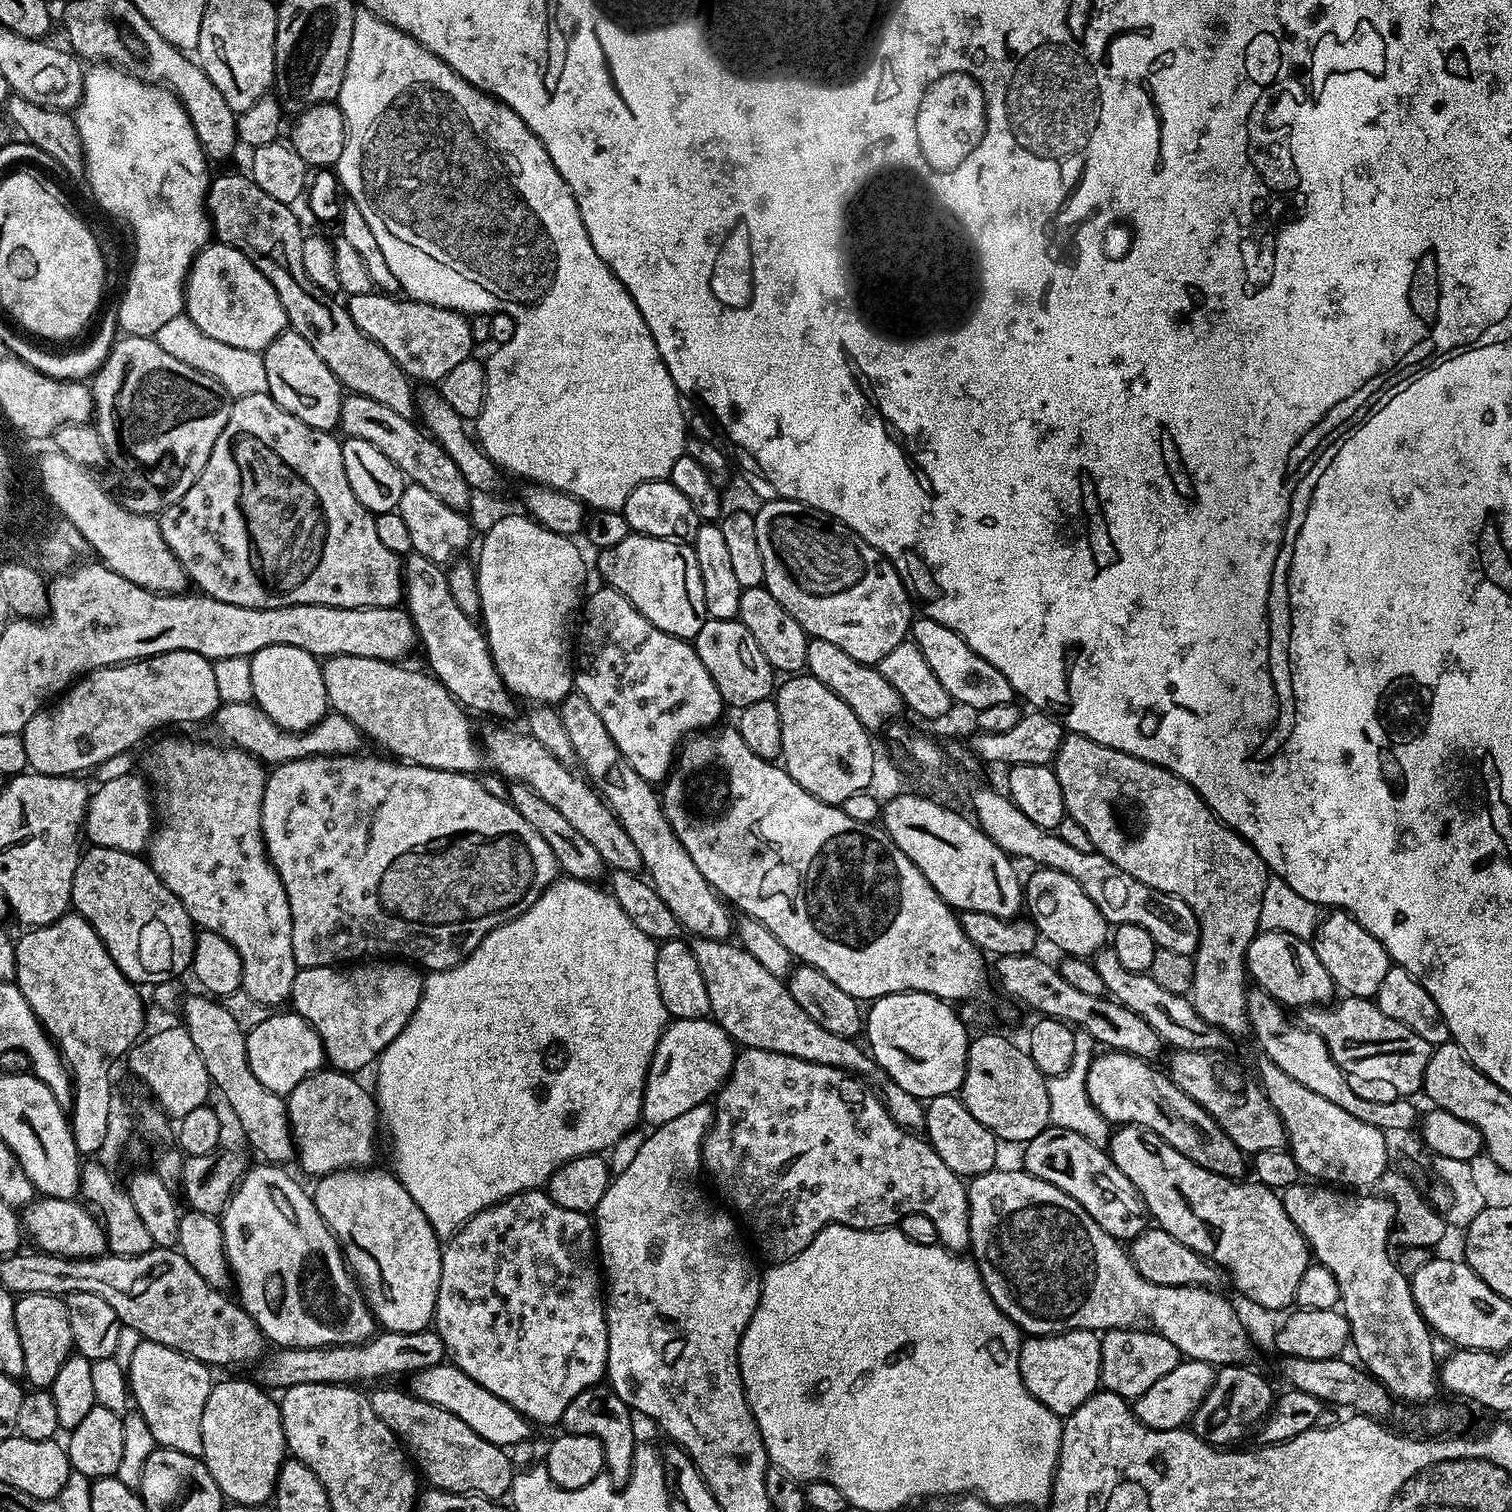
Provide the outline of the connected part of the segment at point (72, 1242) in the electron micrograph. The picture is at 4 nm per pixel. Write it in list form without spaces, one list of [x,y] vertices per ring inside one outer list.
[[[49,1196],[33,1199],[23,1209],[22,1228],[27,1239],[29,1236],[39,1251],[55,1256],[65,1256],[71,1260],[92,1260],[95,1256],[103,1256],[108,1252],[103,1223],[79,1199],[63,1200]]]

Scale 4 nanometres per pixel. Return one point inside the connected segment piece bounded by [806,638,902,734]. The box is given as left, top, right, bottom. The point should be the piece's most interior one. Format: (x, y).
(875, 703)

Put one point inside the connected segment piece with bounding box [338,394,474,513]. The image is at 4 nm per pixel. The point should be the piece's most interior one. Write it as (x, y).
(423, 462)

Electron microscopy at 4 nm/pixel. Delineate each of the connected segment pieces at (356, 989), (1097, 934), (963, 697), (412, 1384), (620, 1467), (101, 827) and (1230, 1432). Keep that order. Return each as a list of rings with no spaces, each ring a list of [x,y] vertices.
[[[360,962],[355,966],[301,968],[290,1004],[314,1026],[327,1063],[337,1072],[360,1074],[406,1026],[422,998],[424,976],[408,962]]]
[[[1037,867],[1035,871],[1029,880],[1023,881],[1022,891],[1027,919],[1036,927],[1039,939],[1049,940],[1058,951],[1064,952],[1060,954],[1068,958],[1095,957],[1110,940],[1110,925],[1106,918],[1102,918],[1102,910],[1086,898],[1082,886],[1078,886],[1070,874],[1042,867]]]
[[[916,618],[912,622],[910,639],[918,646],[918,650],[922,650],[922,658],[926,658],[930,670],[934,670],[938,682],[942,682],[946,694],[950,694],[950,698],[957,705],[965,704],[966,707],[972,708],[971,710],[979,710],[986,706],[1002,706],[1002,702],[1013,702],[1014,693],[1010,682],[1006,679],[1006,674],[990,666],[990,662],[986,662],[986,658],[979,656],[954,630],[927,618]]]
[[[441,1362],[426,1370],[418,1370],[407,1377],[411,1399],[421,1400],[440,1409],[451,1419],[466,1422],[478,1438],[486,1438],[494,1446],[512,1450],[515,1444],[520,1444],[534,1431],[533,1425],[510,1402],[502,1402],[498,1394],[490,1394],[486,1386],[478,1386],[470,1374],[466,1374],[457,1364]]]
[[[597,1386],[582,1390],[578,1398],[566,1406],[566,1414],[562,1421],[562,1428],[565,1433],[586,1434],[598,1438],[604,1447],[604,1467],[607,1475],[611,1476],[613,1485],[623,1486],[628,1483],[632,1476],[632,1463],[634,1454],[638,1447],[636,1432],[632,1429],[633,1413],[628,1404],[614,1394],[611,1387]]]
[[[133,774],[114,778],[110,782],[99,785],[91,793],[88,813],[84,816],[82,829],[89,845],[140,854],[147,849],[153,831],[154,796],[150,791],[149,781],[143,775]]]
[[[1225,1364],[1215,1369],[1210,1390],[1206,1394],[1206,1398],[1202,1398],[1198,1410],[1194,1410],[1190,1421],[1190,1430],[1192,1433],[1198,1438],[1202,1438],[1207,1444],[1215,1444],[1217,1446],[1239,1445],[1236,1443],[1252,1427],[1255,1429],[1267,1417],[1268,1413],[1271,1412],[1274,1403],[1274,1391],[1272,1392],[1272,1388],[1268,1385],[1266,1377],[1259,1376],[1254,1369],[1248,1367],[1244,1364]]]

